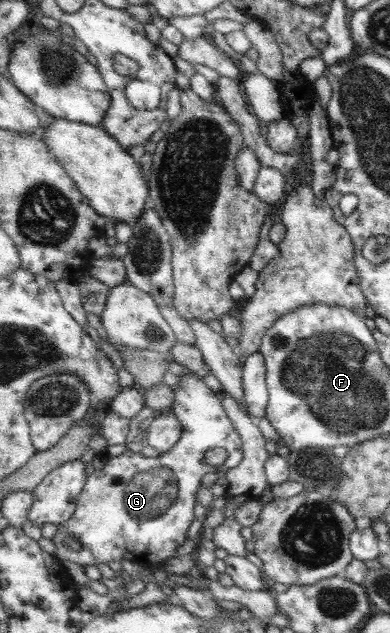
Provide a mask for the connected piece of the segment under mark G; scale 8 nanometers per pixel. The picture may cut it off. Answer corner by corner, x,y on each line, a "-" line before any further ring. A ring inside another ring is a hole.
189,370
179,378
177,387
173,389
170,411
180,422
180,437
169,451
150,459
126,449
118,457
107,458
106,464
100,470
94,470
89,475
85,489
78,498
77,510
73,517
59,525
58,533
52,539
57,548
56,554
63,561
70,560
83,566
95,565
104,570
108,561
120,563
122,560
128,560
140,562
144,567
162,565
166,559
174,557
174,549
185,540
186,530
194,519
192,507
197,503
195,493
200,486
202,475
236,467
240,462
241,441
223,410
218,394
208,389
208,386
-
215,447
223,449
227,459
220,466
207,465
202,461
202,456
-
69,535
81,541
83,546
78,551
69,548

